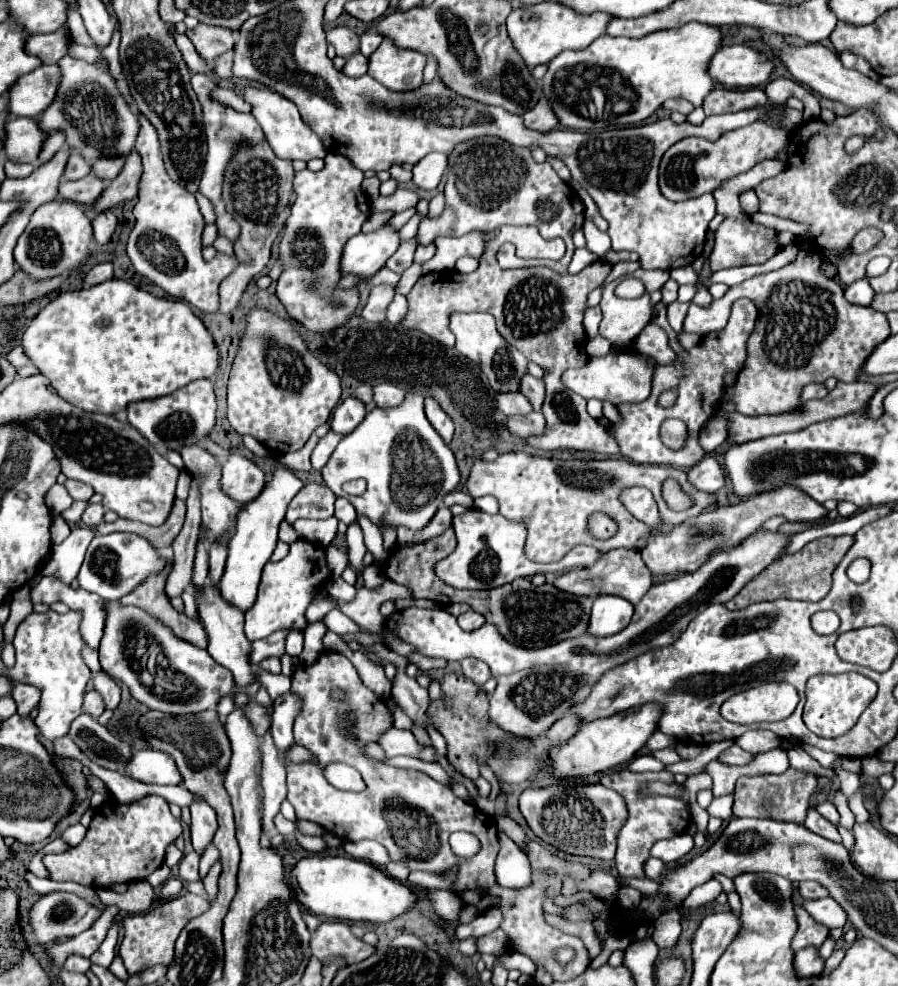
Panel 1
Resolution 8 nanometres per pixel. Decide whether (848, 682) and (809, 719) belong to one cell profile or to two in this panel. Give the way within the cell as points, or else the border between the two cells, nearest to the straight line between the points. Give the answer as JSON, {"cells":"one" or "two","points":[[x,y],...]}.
{"cells":"one","points":[[828,697]]}

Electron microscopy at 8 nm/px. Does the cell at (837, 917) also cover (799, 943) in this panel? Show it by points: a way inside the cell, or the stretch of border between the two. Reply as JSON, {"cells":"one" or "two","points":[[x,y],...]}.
{"cells":"two","points":[[803,906],[817,922],[822,922],[831,930]]}

